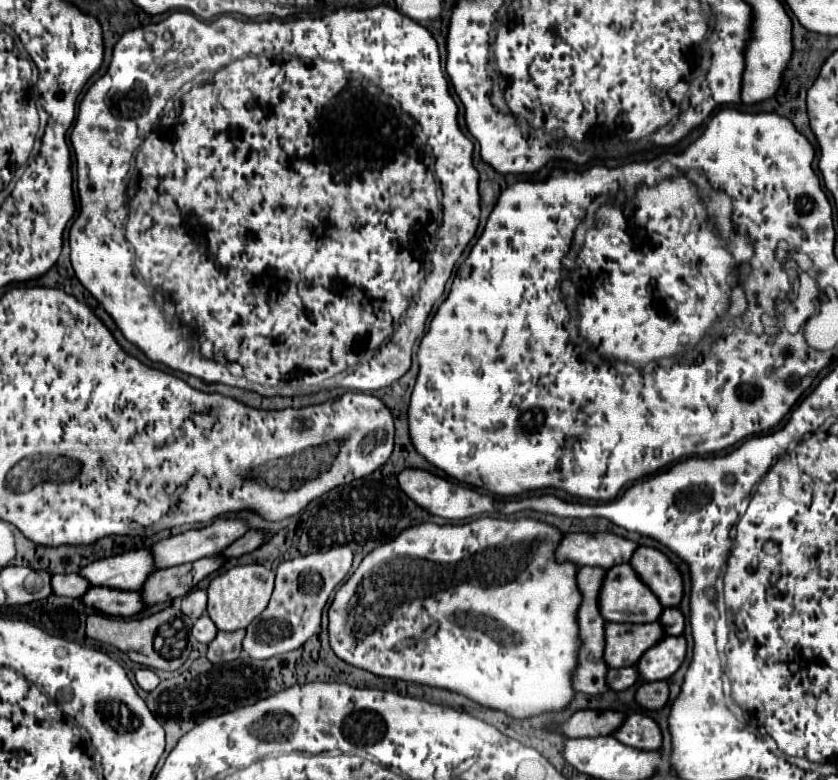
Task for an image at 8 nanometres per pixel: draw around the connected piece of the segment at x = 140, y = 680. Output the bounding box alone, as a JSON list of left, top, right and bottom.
[136,669,160,691]

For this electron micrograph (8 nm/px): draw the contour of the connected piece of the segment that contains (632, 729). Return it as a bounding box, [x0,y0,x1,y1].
[612,713,662,749]

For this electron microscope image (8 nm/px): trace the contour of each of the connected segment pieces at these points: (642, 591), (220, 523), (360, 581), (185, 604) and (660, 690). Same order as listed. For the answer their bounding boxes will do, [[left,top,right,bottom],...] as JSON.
[[600,563,664,623],[152,517,250,569],[328,517,582,719],[182,589,206,619],[636,681,670,709]]

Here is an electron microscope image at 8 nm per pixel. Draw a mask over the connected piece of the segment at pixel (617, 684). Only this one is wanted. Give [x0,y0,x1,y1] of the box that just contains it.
[608,667,638,691]

